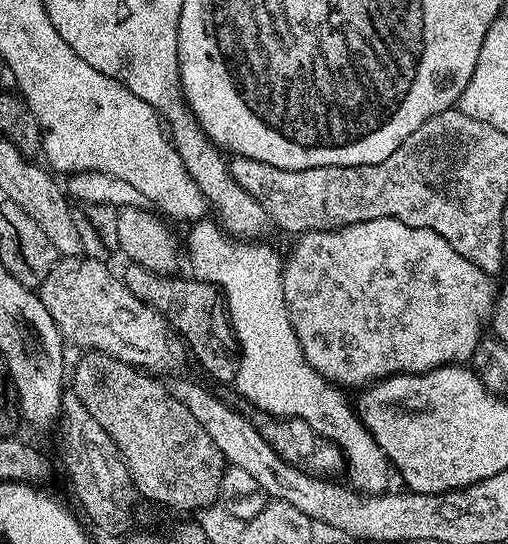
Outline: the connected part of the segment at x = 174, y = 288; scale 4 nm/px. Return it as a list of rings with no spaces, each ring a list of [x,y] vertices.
[[[134,263],[124,264],[121,280],[137,299],[153,306],[167,320],[168,326],[185,340],[186,348],[215,381],[234,382],[239,370],[239,343],[231,329],[231,319],[220,290],[208,281],[180,275],[156,275]]]

